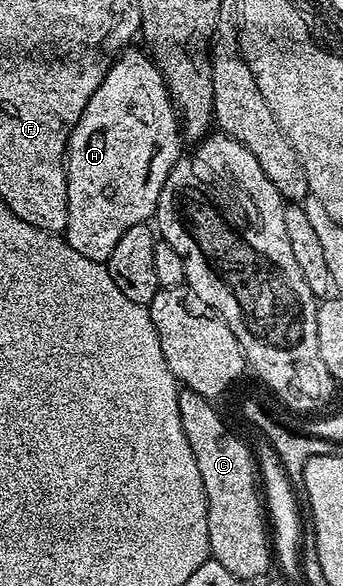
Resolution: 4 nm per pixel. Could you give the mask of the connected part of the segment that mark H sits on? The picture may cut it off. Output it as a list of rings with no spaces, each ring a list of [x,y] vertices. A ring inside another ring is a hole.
[[[127,49],[112,62],[67,138],[69,221],[65,238],[81,257],[106,264],[121,233],[154,216],[165,177],[181,154],[181,120],[146,50]]]

